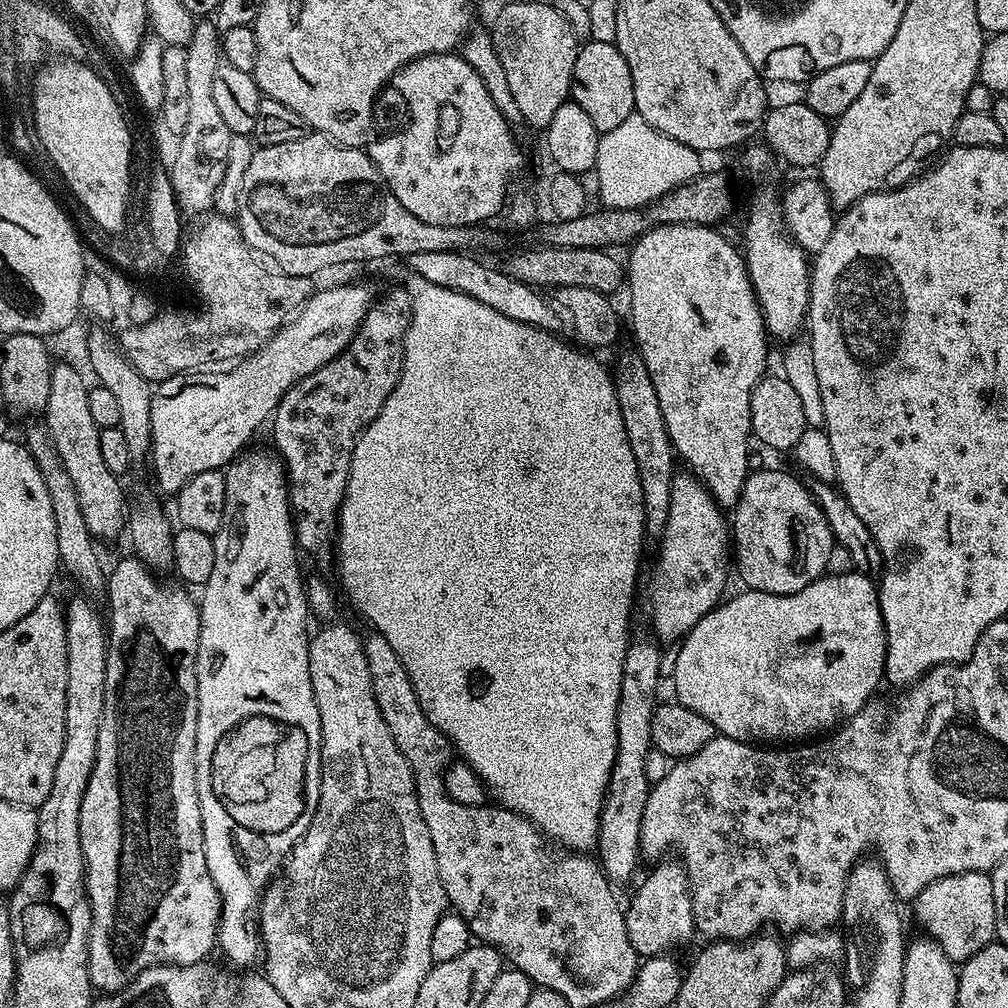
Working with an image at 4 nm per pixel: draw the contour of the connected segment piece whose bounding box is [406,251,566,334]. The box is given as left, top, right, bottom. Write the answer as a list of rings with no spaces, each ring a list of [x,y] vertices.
[[[426,251],[408,256],[406,264],[409,264],[412,268],[410,270],[415,275],[426,278],[435,285],[458,290],[459,293],[464,293],[470,298],[478,298],[478,302],[490,306],[490,310],[498,310],[498,314],[506,314],[506,318],[514,318],[514,322],[529,324],[553,334],[559,333],[560,327],[565,327],[566,320],[561,309],[549,297],[548,301],[543,291],[515,281],[499,267],[491,268],[480,260],[483,259],[463,252]]]

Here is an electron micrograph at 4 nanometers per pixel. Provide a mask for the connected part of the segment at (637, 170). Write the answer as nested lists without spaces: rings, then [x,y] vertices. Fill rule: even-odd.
[[[633,115],[603,133],[598,142],[594,169],[596,188],[604,208],[642,208],[653,204],[670,190],[688,184],[701,175],[701,153],[654,130],[646,118]]]

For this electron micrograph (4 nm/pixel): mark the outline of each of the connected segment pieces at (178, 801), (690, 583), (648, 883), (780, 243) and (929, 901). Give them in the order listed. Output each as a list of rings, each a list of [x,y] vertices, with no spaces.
[[[135,558],[120,560],[106,576],[106,635],[108,657],[106,658],[106,706],[102,706],[102,726],[98,726],[98,750],[86,794],[82,798],[80,811],[80,841],[84,855],[84,889],[88,895],[88,905],[92,911],[92,925],[88,935],[88,969],[93,989],[104,994],[121,992],[142,970],[155,964],[198,964],[208,956],[218,944],[220,931],[220,895],[206,870],[204,853],[204,831],[202,814],[198,802],[196,785],[196,731],[198,730],[198,682],[196,681],[196,659],[198,658],[198,638],[200,637],[200,610],[194,596],[184,586],[175,588],[163,584],[161,577],[143,562]]]
[[[691,474],[673,475],[670,494],[670,518],[658,538],[660,554],[652,578],[652,589],[648,592],[648,604],[656,615],[655,639],[679,641],[700,621],[710,609],[721,603],[725,595],[730,572],[730,528],[725,513],[704,485]]]
[[[664,858],[651,865],[652,873],[640,884],[636,897],[624,908],[626,918],[626,934],[630,934],[630,942],[641,957],[659,956],[673,951],[675,944],[684,944],[696,932],[696,923],[692,913],[692,892],[688,888],[688,875],[683,863],[676,858]]]
[[[768,188],[762,189],[752,200],[748,221],[744,224],[742,255],[769,337],[773,341],[784,339],[787,341],[789,339],[787,336],[799,324],[801,327],[808,315],[808,299],[812,289],[810,256],[809,253],[803,252],[796,245],[795,240],[788,235],[778,211],[777,193],[775,196]]]
[[[963,872],[930,882],[915,898],[916,920],[954,962],[969,960],[996,940],[994,886],[986,872]]]

